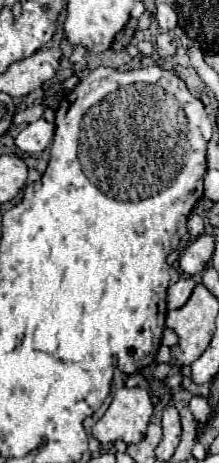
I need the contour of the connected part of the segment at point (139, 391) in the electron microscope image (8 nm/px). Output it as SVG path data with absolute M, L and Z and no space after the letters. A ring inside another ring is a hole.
M120 388L106 414L94 424L92 436L102 444L124 440L136 444L144 438L152 416L152 400L144 388Z

